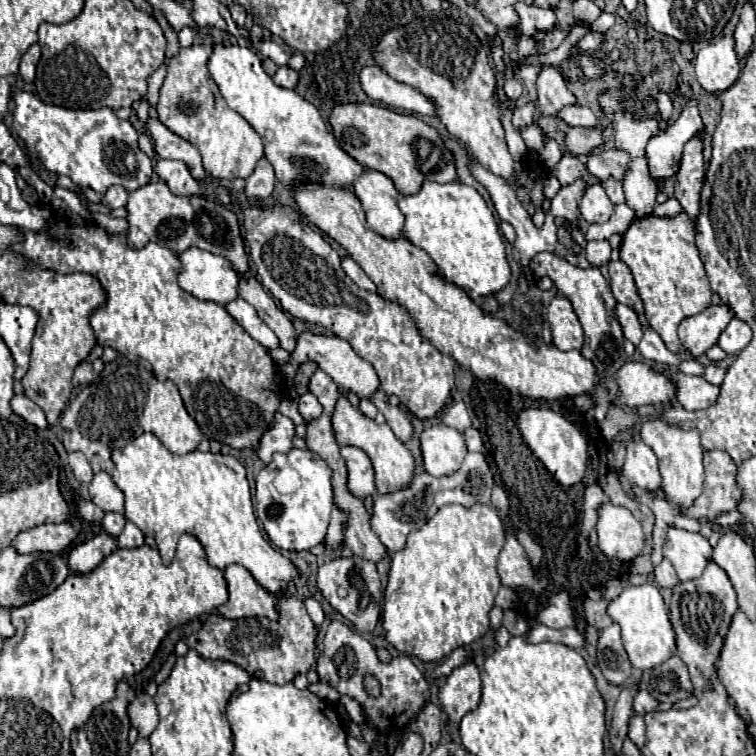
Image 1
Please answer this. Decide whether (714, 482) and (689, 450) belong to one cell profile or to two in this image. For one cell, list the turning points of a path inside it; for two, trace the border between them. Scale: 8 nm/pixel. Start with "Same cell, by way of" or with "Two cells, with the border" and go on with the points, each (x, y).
Two cells, with the border (682, 510), (689, 508), (701, 496), (705, 480), (704, 465), (702, 464), (704, 450)

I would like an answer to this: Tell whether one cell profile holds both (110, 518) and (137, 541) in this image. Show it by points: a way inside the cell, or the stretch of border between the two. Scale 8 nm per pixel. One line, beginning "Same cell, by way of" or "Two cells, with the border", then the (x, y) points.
Two cells, with the border (116, 538), (119, 537), (119, 535), (121, 535), (121, 533), (123, 532), (123, 529), (126, 525), (126, 520)

